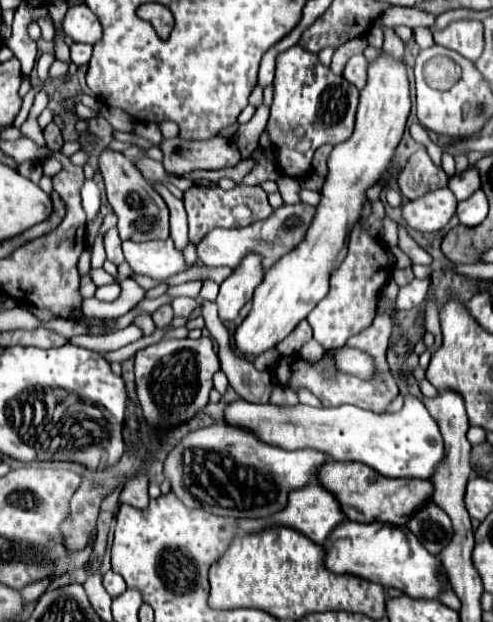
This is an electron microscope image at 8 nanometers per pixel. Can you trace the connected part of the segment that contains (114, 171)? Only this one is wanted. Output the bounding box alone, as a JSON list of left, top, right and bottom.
[99,148,169,240]

